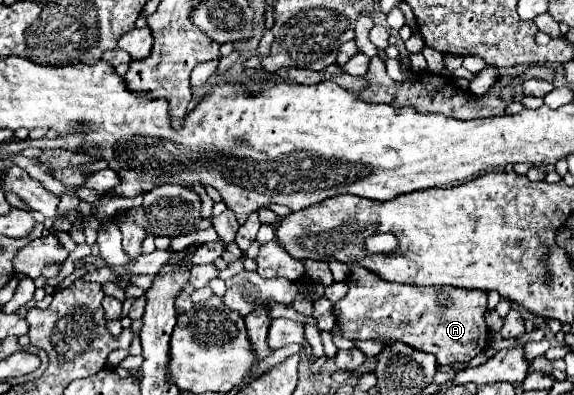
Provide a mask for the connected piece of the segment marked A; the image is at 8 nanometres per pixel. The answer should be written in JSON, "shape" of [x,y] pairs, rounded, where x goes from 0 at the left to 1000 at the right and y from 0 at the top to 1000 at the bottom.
{"shape":[[[622,663],[611,668],[611,694],[605,704],[608,719],[608,739],[601,744],[601,754],[594,754],[594,765],[587,765],[587,780],[594,785],[594,841],[601,856],[608,861],[667,861],[667,871],[685,871],[685,866],[706,866],[726,886],[737,891],[751,891],[761,896],[761,922],[775,927],[775,922],[793,922],[793,916],[821,916],[838,886],[848,881],[848,820],[845,820],[845,790],[848,790],[848,739],[838,734],[810,734],[810,729],[793,729],[793,724],[720,724],[720,719],[688,719],[688,714],[671,714],[664,699],[657,699],[646,684],[636,684],[632,673],[625,673]]]}

